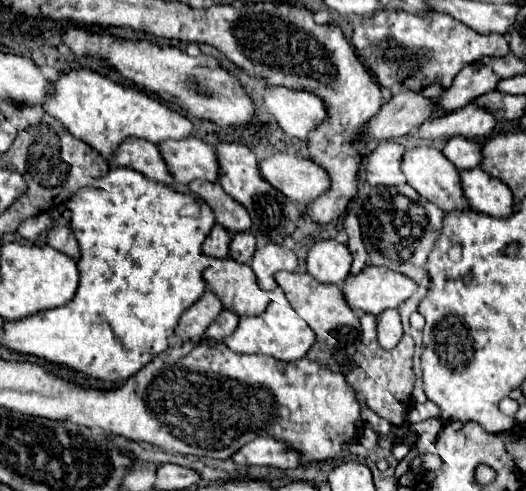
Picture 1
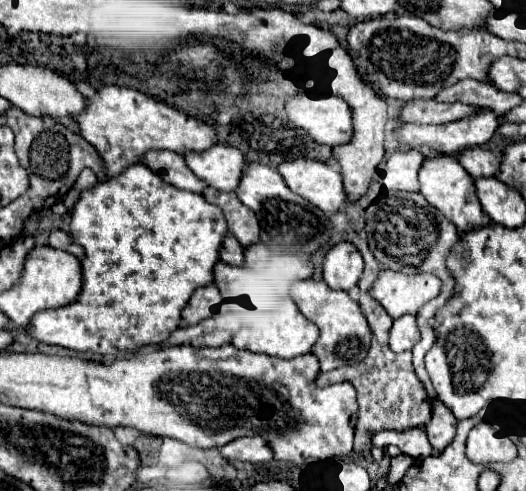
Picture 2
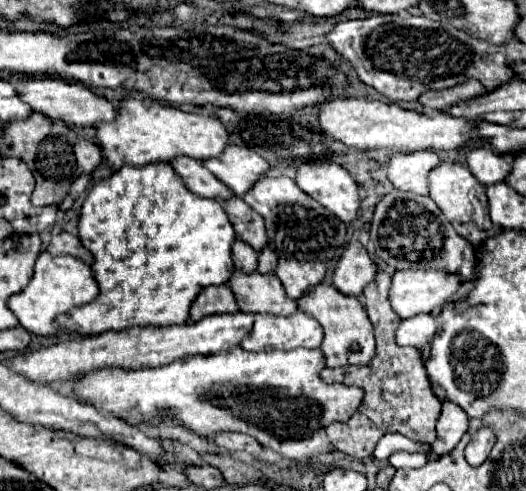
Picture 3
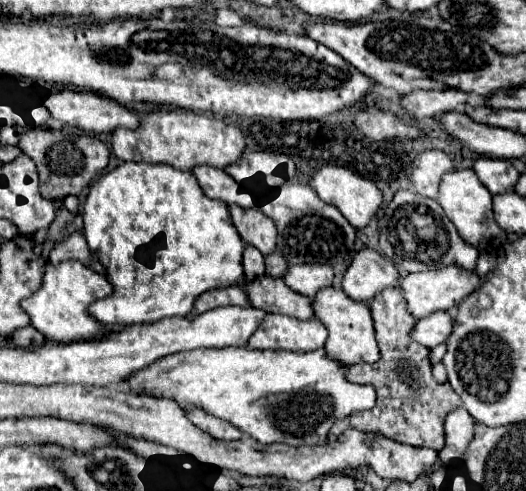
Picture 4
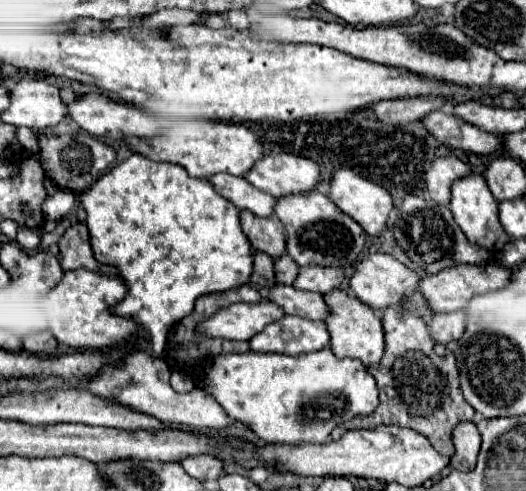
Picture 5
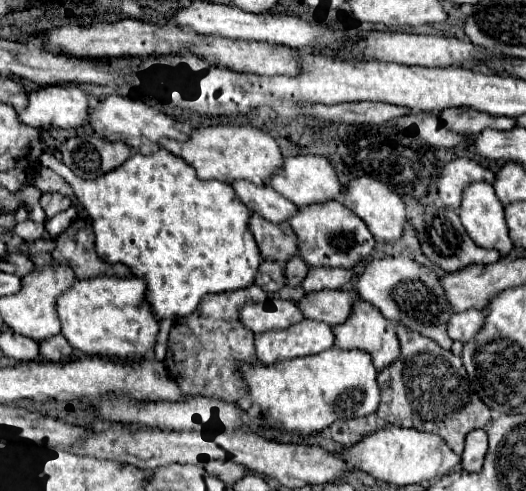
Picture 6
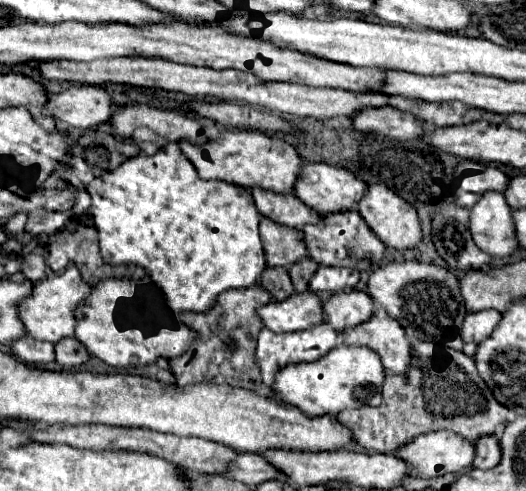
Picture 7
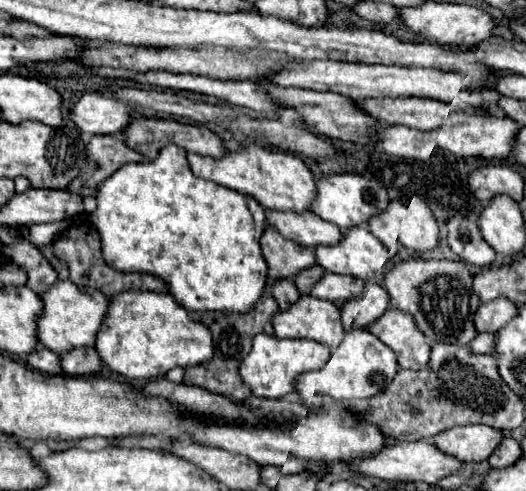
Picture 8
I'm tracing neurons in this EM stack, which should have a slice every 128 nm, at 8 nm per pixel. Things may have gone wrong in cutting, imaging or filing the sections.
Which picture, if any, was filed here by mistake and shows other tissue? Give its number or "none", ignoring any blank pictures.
none

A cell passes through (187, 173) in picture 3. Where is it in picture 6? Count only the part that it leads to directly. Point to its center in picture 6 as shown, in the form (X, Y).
(260, 199)

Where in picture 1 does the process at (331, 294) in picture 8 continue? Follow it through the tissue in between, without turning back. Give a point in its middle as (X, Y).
(269, 259)

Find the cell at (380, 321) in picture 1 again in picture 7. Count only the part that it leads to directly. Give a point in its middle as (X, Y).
(477, 325)

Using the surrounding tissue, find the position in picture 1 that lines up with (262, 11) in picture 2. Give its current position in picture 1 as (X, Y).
(256, 6)

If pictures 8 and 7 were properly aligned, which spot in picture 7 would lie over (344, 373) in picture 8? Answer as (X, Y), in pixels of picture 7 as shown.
(341, 380)

